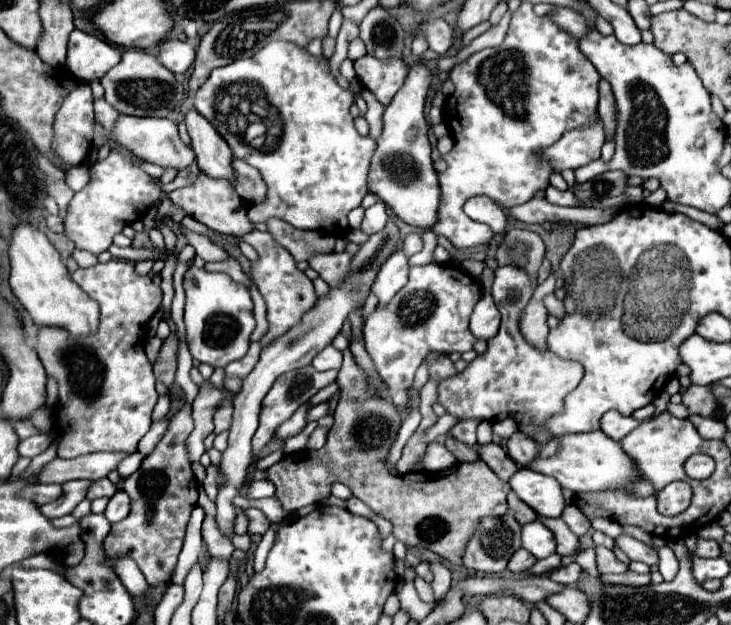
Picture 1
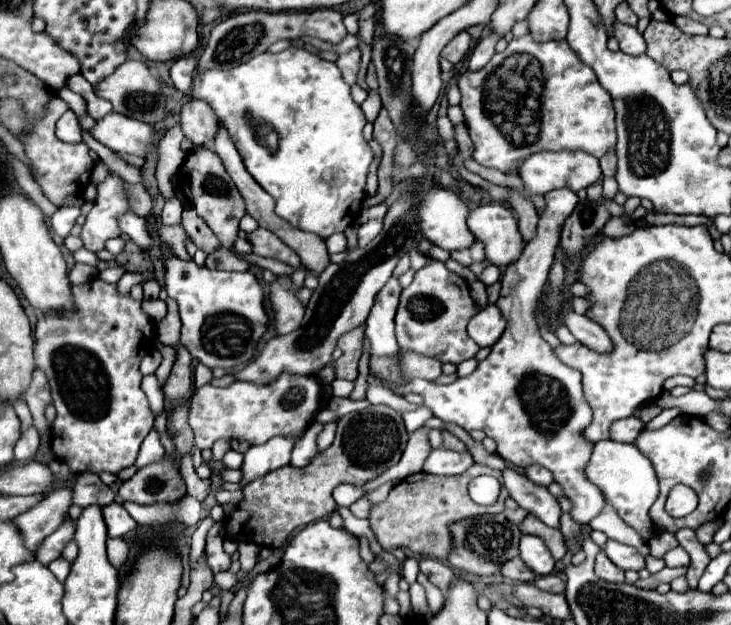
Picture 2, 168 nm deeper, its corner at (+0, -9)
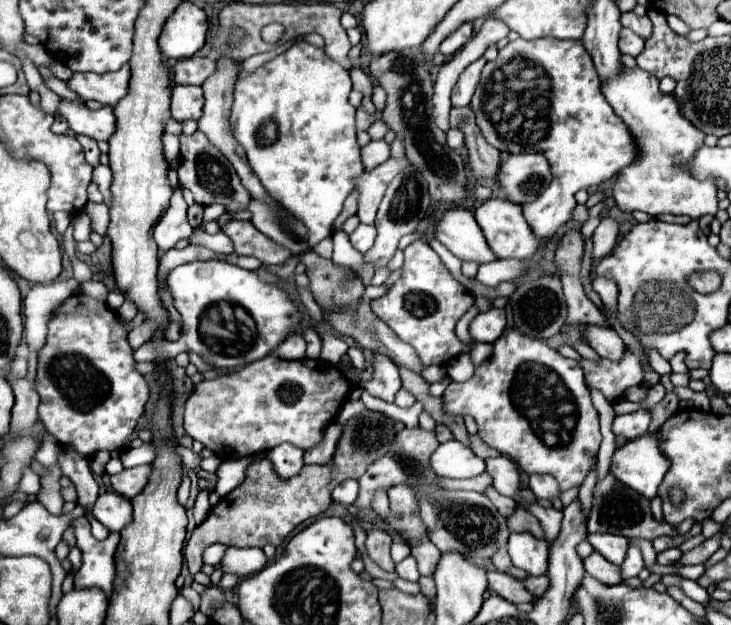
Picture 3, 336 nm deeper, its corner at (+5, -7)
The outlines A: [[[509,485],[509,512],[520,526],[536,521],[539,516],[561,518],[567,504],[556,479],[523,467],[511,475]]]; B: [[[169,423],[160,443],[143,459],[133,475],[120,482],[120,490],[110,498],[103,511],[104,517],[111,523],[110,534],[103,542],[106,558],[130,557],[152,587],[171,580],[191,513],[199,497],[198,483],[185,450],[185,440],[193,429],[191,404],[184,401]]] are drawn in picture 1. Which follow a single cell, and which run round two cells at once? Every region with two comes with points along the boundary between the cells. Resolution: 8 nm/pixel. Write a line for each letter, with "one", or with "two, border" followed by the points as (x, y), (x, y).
A: two, border (511, 491), (525, 502), (539, 515)
B: two, border (120, 489), (129, 497), (129, 513), (124, 518), (111, 524)

